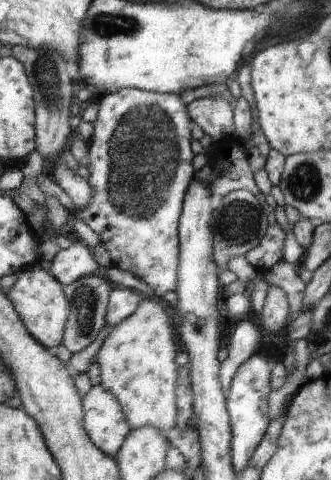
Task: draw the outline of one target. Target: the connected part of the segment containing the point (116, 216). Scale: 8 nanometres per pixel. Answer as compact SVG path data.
M121 88L114 93L105 93L98 96L98 114L97 119L93 122L94 133L88 141L88 164L89 177L86 182L92 188L92 200L88 200L88 204L84 204L82 209L77 211L77 216L96 232L100 238L100 244L110 253L113 266L128 270L139 276L140 280L144 280L156 294L156 298L161 298L168 292L176 292L178 288L178 263L179 263L179 218L183 206L184 196L190 182L194 178L196 171L192 167L192 158L194 153L190 149L191 141L191 124L190 114L187 107L180 101L179 95L174 93L152 92L137 88Z

